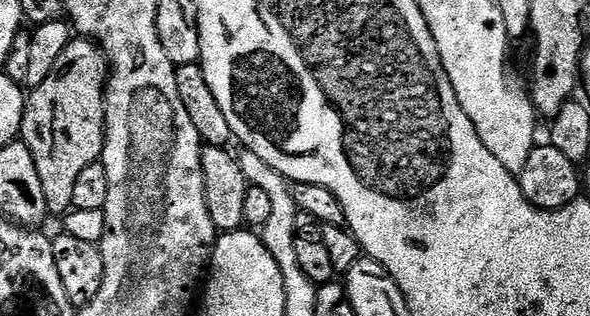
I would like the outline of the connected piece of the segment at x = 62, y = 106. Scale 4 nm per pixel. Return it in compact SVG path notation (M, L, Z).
M74 37L63 48L51 76L32 87L25 103L20 137L35 156L35 169L47 196L50 215L64 216L73 210L75 180L83 169L99 161L105 147L105 87L109 81L109 63L96 42Z

